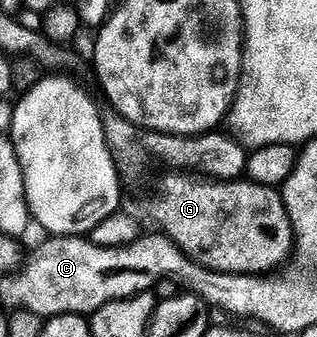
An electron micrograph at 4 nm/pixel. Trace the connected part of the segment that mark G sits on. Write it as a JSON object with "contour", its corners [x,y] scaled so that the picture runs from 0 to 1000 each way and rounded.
{"contour":[[[410,454],[375,463],[366,481],[382,546],[423,570],[438,626],[628,798],[839,816],[918,760],[927,665],[868,552],[814,549],[785,531],[628,531],[587,507],[524,507],[514,525],[483,525],[461,513],[457,484]]]}

